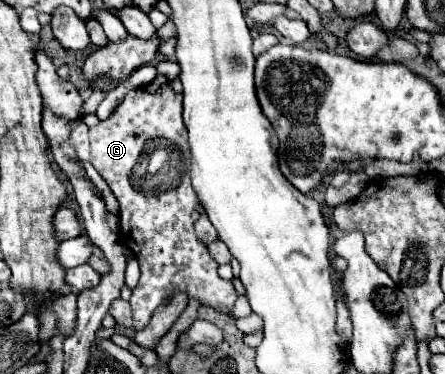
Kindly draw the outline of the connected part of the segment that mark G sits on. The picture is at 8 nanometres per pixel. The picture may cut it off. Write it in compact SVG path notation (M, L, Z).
M157 75L149 85L129 91L105 121L89 129L89 161L121 205L119 239L133 251L141 267L141 279L129 299L137 331L175 291L227 315L237 299L233 283L217 275L219 265L193 231L191 215L199 207L199 197L191 187L191 153L181 109L181 93L175 93L163 75Z

